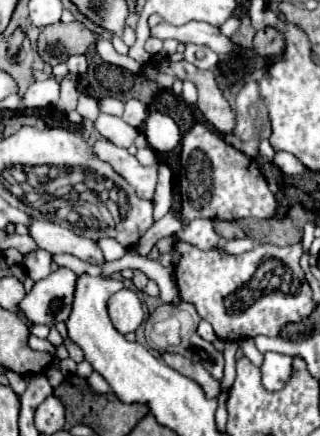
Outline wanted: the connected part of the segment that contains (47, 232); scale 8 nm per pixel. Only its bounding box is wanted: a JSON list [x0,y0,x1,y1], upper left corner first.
[29,219,105,265]

